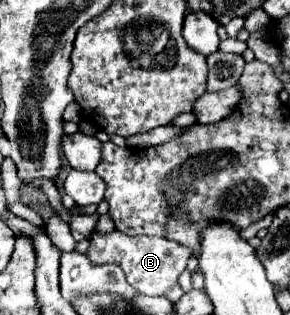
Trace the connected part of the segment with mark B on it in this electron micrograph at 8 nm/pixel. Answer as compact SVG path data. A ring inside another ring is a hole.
M114 230L108 234L92 234L86 256L94 264L116 262L126 272L130 286L148 296L162 296L174 284L178 284L178 276L186 270L186 262L192 256L192 250L160 236L126 236Z

